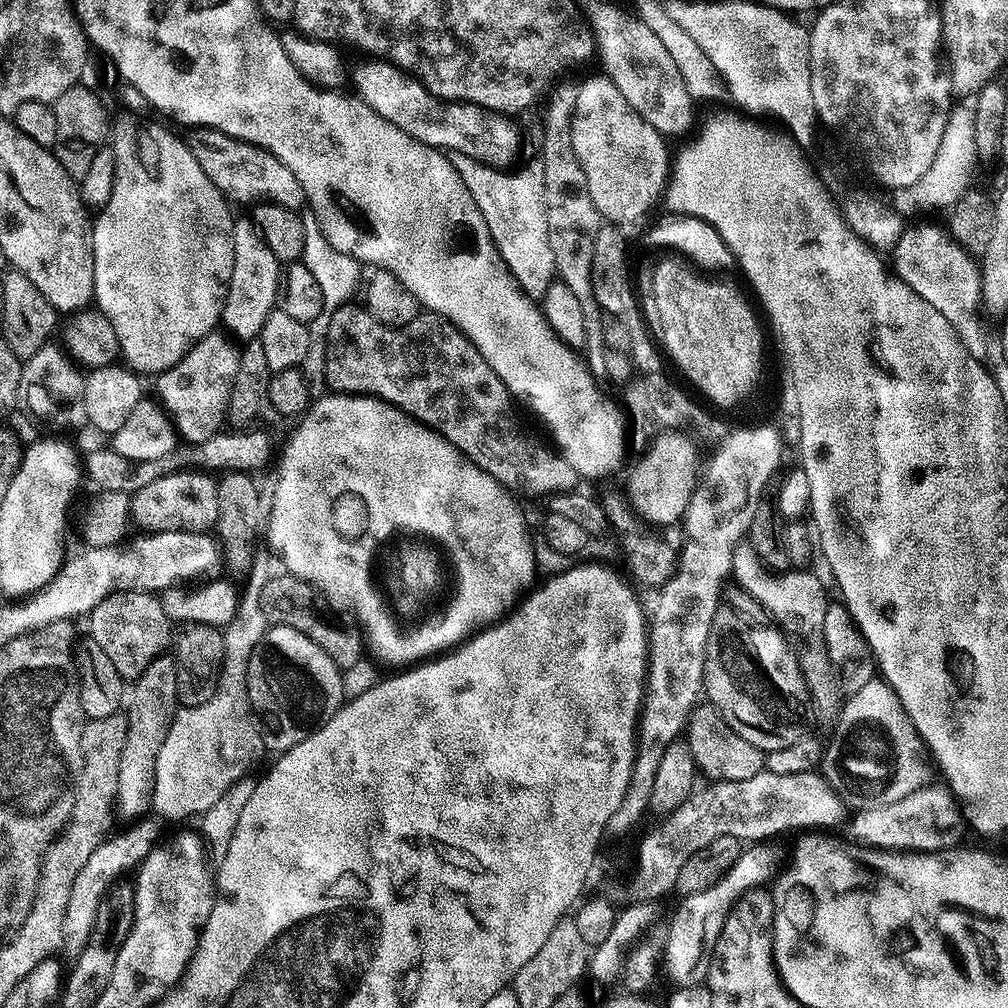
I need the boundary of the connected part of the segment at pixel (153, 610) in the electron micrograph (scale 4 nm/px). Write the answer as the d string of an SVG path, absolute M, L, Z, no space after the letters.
M150 592L110 593L94 606L86 621L87 635L102 646L106 658L114 662L114 670L118 670L118 674L128 682L139 678L153 658L165 651L170 640L170 619L163 612L161 597Z

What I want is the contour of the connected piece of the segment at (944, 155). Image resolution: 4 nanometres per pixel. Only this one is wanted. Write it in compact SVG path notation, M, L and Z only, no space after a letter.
M976 93L960 96L952 106L948 114L946 130L942 134L942 142L936 159L931 164L930 170L920 176L918 182L908 187L895 189L893 193L893 209L902 216L940 208L950 208L956 204L958 198L969 191L970 176L977 163L978 153L974 142L974 111L978 107L978 96Z

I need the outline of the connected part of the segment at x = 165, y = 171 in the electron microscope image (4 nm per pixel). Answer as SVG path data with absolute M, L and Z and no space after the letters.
M122 111L120 117L113 119L110 124L110 147L116 165L114 166L114 186L110 190L110 198L104 207L99 209L100 216L90 228L90 243L92 246L92 269L94 270L94 286L92 294L95 307L110 322L114 328L114 334L118 338L120 356L123 363L137 374L152 372L159 374L165 372L170 366L174 366L184 355L192 349L192 345L202 337L208 335L217 327L220 320L220 309L226 291L226 285L232 273L232 225L233 217L228 217L229 201L220 193L218 186L206 178L202 166L198 166L198 158L194 158L192 151L188 149L183 139L179 140L168 128L147 120L147 115Z

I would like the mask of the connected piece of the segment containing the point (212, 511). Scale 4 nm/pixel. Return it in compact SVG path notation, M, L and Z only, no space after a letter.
M181 470L171 472L150 486L131 493L127 515L131 523L137 524L140 530L148 532L190 531L207 533L218 518L216 480L204 470Z

